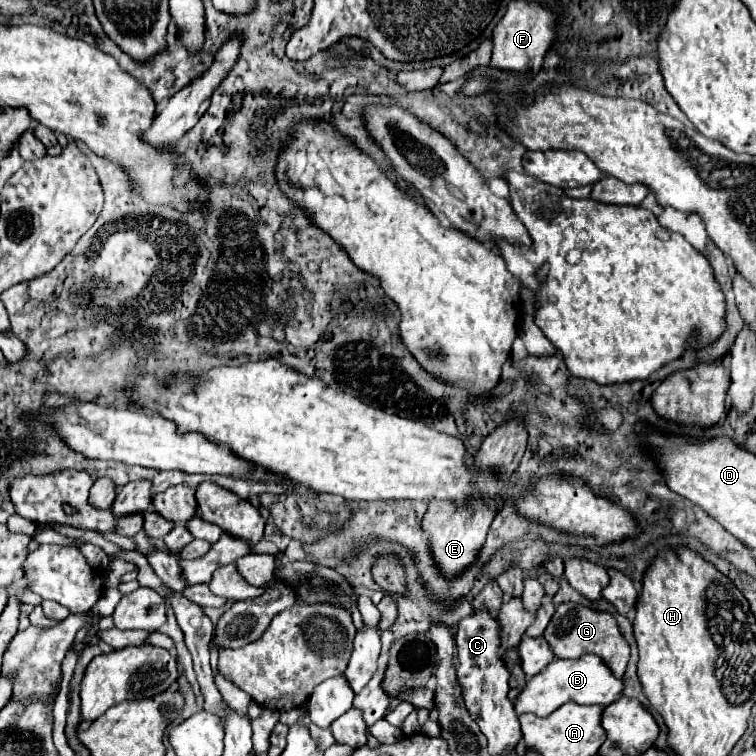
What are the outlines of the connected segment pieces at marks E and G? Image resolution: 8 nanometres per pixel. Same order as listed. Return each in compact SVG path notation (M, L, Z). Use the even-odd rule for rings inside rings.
M475 499L467 507L459 507L451 501L431 501L429 509L423 517L423 533L429 543L429 553L435 561L435 567L439 569L441 577L445 579L457 579L461 577L471 565L477 563L479 551L485 545L485 537L489 531L489 525L497 513L497 505L501 499Z
M563 603L551 617L543 637L551 645L551 651L557 659L575 659L583 653L593 653L603 659L603 663L613 671L615 677L623 677L625 673L629 661L629 645L625 637L619 633L617 621L609 613L599 613L575 603Z

